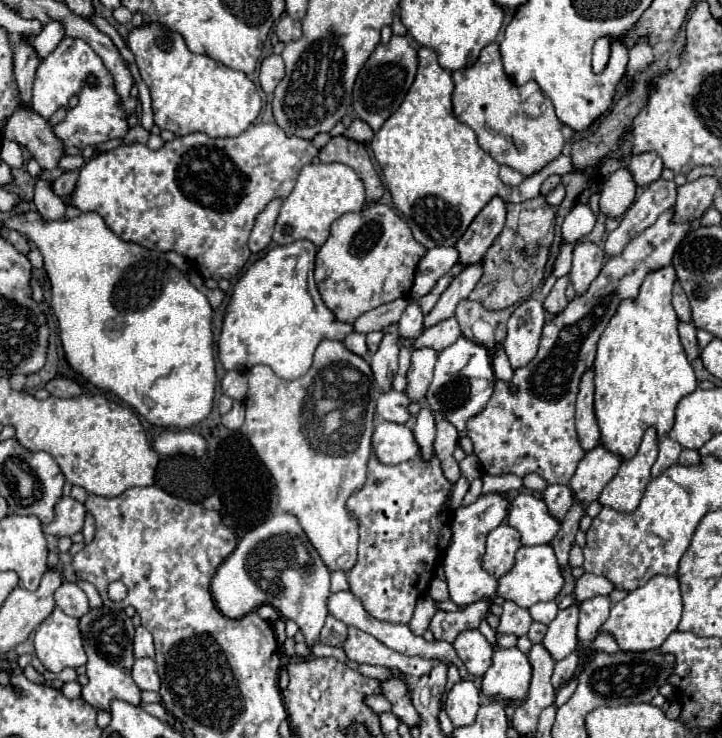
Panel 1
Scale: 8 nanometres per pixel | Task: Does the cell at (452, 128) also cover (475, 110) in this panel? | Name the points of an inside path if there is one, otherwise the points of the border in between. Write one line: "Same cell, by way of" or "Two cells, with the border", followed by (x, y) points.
Two cells, with the border (451, 72), (454, 82), (454, 92), (452, 93), (454, 115), (462, 123), (465, 123), (474, 130), (474, 133), (478, 136), (480, 147), (498, 162)

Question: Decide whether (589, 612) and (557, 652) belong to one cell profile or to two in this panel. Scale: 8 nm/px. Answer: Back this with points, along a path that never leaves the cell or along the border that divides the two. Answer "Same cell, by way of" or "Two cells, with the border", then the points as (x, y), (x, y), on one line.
Two cells, with the border (579, 603), (580, 612), (579, 623), (577, 626), (577, 638), (579, 641), (580, 649)

